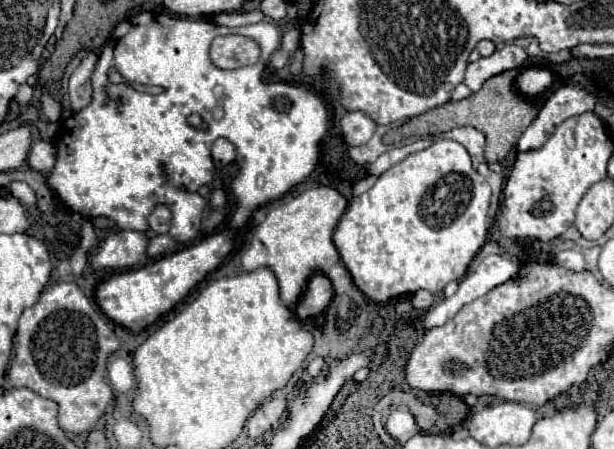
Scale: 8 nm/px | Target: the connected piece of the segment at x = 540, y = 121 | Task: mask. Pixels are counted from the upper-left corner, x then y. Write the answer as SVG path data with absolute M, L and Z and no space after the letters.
M560 85L542 105L538 117L532 121L532 125L522 133L518 141L518 151L530 151L544 145L546 137L554 131L556 125L560 125L564 119L582 115L586 111L592 111L596 105L596 95L586 91L582 85Z

